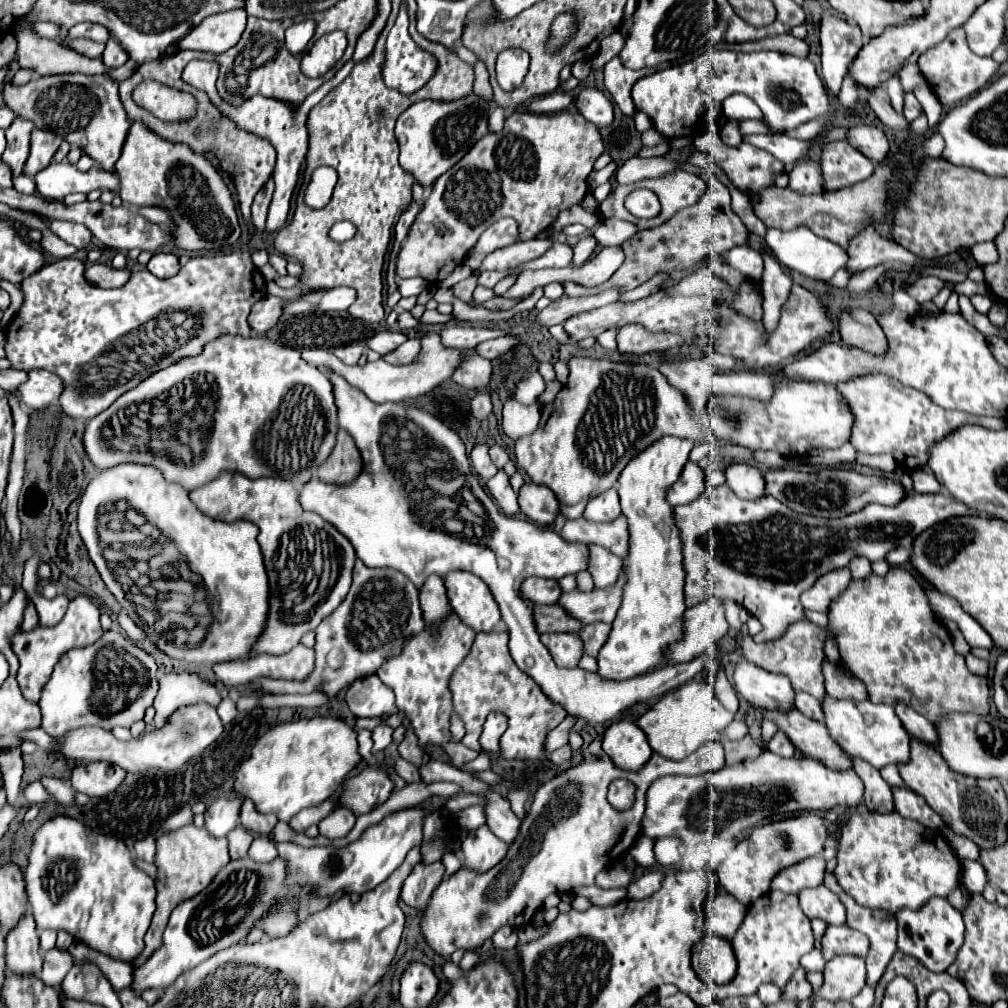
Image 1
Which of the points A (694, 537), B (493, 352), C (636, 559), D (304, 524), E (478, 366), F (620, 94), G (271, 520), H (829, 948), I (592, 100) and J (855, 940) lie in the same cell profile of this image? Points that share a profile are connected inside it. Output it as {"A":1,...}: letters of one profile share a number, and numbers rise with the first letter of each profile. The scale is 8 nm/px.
{"A":1,"B":2,"C":3,"D":4,"E":5,"F":6,"G":4,"H":7,"I":8,"J":7}

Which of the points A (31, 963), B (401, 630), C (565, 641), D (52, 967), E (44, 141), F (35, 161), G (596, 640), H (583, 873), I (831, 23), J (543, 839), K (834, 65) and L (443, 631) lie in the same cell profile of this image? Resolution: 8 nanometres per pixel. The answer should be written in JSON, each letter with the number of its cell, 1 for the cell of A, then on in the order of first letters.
{"A":1,"B":2,"C":3,"D":4,"E":5,"F":5,"G":6,"H":7,"I":8,"J":7,"K":8,"L":9}

